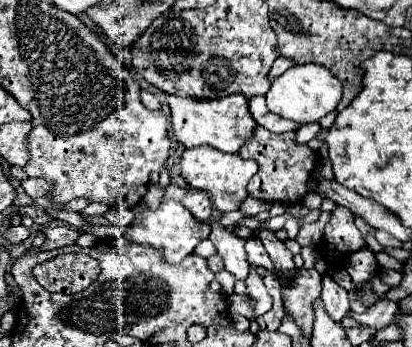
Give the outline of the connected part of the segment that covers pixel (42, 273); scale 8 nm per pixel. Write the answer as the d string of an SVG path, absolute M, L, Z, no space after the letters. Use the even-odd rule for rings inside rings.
M57 256L45 264L37 264L33 274L49 292L75 294L85 290L99 276L99 262L91 256Z

